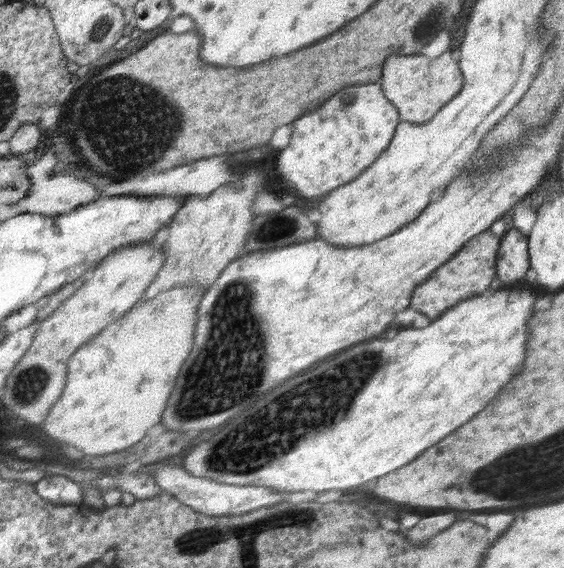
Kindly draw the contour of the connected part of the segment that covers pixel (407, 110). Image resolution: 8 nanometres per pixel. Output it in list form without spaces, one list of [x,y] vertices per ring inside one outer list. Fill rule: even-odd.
[[[449,51],[437,59],[429,59],[423,55],[393,55],[393,59],[385,63],[385,79],[381,79],[381,87],[385,87],[387,98],[400,109],[401,121],[426,124],[460,93],[461,87],[464,87],[462,71],[459,71],[459,68],[457,59]]]

